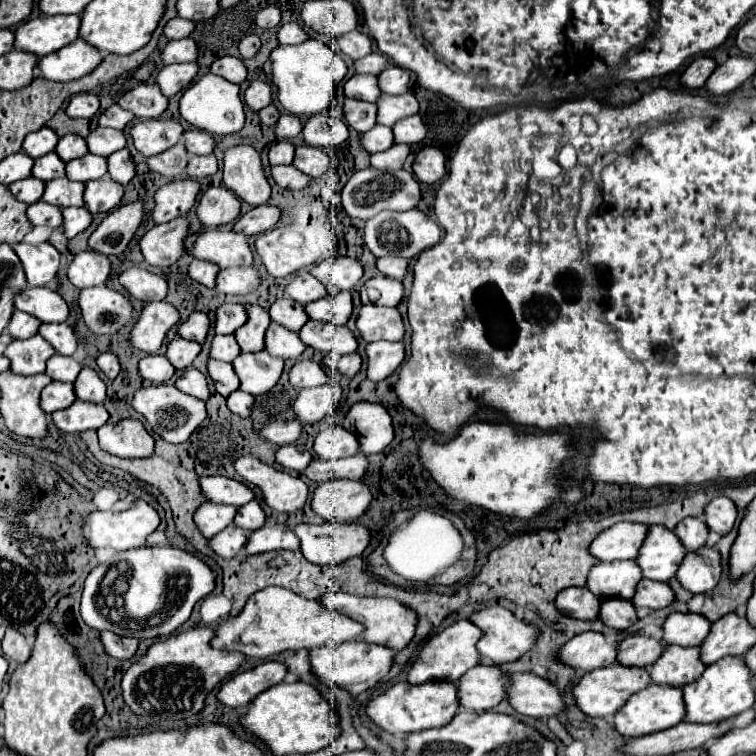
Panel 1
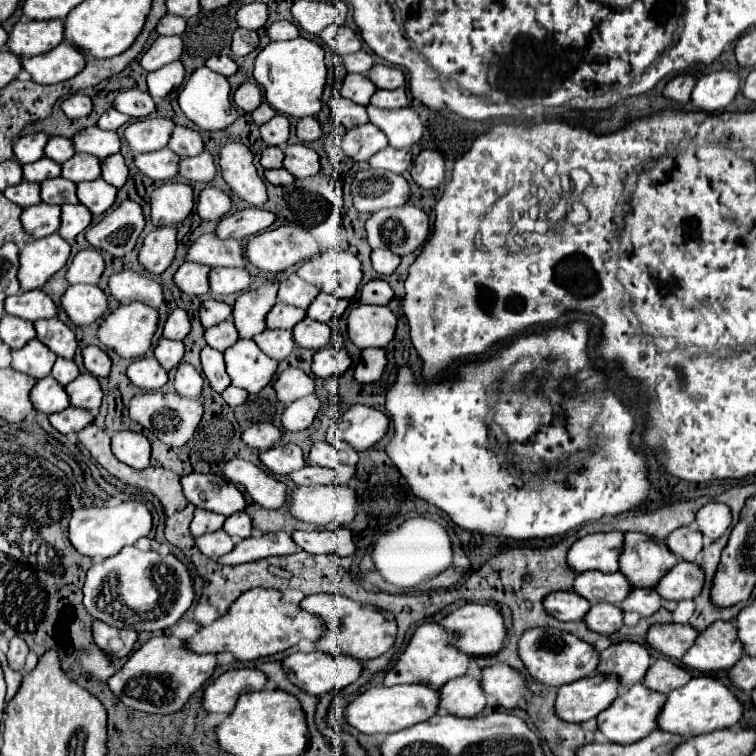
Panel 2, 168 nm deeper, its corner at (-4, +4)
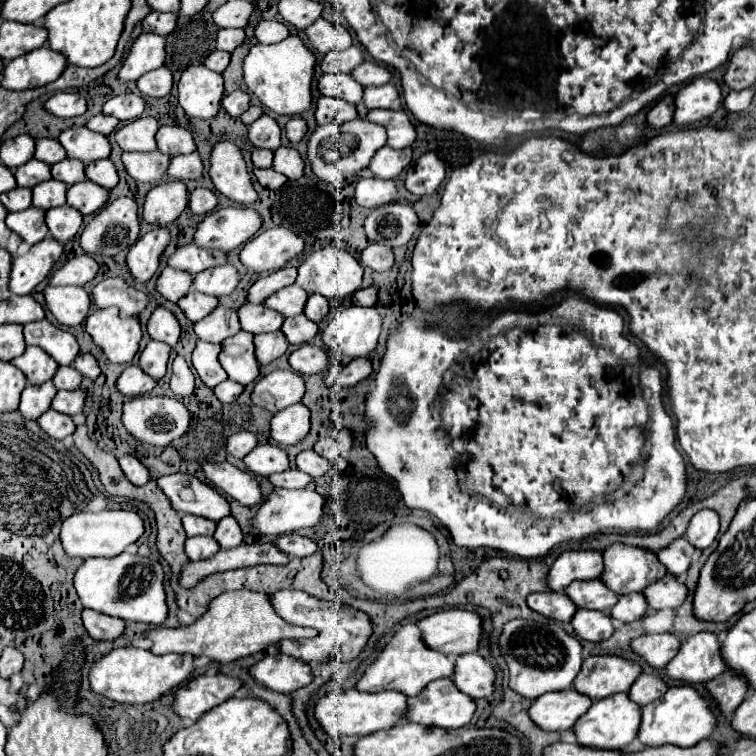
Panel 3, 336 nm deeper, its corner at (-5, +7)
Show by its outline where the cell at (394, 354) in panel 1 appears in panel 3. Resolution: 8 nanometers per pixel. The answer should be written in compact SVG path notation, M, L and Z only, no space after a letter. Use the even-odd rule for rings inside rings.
M356 357L356 359L352 359L346 367L348 367L348 369L346 369L346 375L340 371L338 383L340 383L340 385L348 385L348 387L358 385L360 381L368 379L368 375L372 373L372 361L366 359L366 357Z

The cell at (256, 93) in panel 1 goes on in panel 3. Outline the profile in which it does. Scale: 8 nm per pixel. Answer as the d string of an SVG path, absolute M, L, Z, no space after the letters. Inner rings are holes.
M242 89L232 91L230 95L226 95L222 99L222 107L232 115L232 117L240 117L248 107L250 107L250 95Z

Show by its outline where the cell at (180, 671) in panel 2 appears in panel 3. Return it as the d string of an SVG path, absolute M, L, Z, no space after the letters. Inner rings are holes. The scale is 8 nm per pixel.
M122 647L122 649L112 649L108 655L98 659L96 667L90 671L90 685L96 693L128 703L128 705L138 705L138 703L152 703L160 699L164 693L170 689L184 685L188 677L194 673L194 661L196 657L192 655L154 655L150 649L138 649L138 647Z

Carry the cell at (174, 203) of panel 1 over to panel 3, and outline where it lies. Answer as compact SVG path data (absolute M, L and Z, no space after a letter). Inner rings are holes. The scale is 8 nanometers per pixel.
M166 181L152 187L146 195L142 217L152 225L166 227L180 217L188 205L188 189L184 181Z

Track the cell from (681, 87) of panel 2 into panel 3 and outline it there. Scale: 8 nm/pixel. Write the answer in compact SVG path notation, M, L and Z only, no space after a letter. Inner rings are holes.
M666 95L662 101L658 101L650 109L648 123L652 127L664 127L664 125L670 125L672 123L672 117L674 117L674 97L672 95Z

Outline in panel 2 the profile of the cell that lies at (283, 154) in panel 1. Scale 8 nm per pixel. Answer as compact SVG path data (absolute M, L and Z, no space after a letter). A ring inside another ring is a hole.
M265 148L261 154L261 166L263 168L281 168L283 162L283 150L281 148Z

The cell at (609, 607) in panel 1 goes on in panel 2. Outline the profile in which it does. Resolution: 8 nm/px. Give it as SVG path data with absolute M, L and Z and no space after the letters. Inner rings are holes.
M599 602L599 604L589 608L589 612L585 614L583 622L587 622L589 630L609 636L609 634L613 634L613 632L617 632L621 628L623 612L613 604Z

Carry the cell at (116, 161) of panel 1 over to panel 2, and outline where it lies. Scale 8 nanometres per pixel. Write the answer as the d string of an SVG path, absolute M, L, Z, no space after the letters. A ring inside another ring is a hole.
M119 152L107 156L107 158L101 162L101 178L103 178L105 182L109 182L111 186L115 186L115 188L121 188L121 186L125 184L127 174L129 174L129 170L127 170L125 160L123 160L123 156L121 156Z

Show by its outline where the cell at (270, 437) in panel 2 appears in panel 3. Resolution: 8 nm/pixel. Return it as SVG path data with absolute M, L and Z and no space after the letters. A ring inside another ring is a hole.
M238 431L228 437L228 453L234 457L246 457L258 445L258 437L252 431Z

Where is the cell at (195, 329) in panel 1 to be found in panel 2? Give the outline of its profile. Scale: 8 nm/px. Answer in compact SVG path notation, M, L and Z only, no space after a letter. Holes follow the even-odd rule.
M177 308L173 310L165 324L163 324L163 338L169 338L169 340L183 340L191 330L191 324L189 324L189 316L185 310Z

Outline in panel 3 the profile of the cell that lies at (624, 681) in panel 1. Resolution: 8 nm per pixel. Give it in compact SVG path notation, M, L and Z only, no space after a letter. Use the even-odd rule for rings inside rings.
M576 689L544 693L530 707L530 719L544 731L572 729L574 723L590 709L592 699Z

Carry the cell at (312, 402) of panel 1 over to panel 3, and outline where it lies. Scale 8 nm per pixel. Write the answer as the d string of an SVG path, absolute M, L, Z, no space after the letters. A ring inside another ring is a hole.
M294 403L272 417L270 435L282 447L300 443L310 429L310 411L302 403Z

